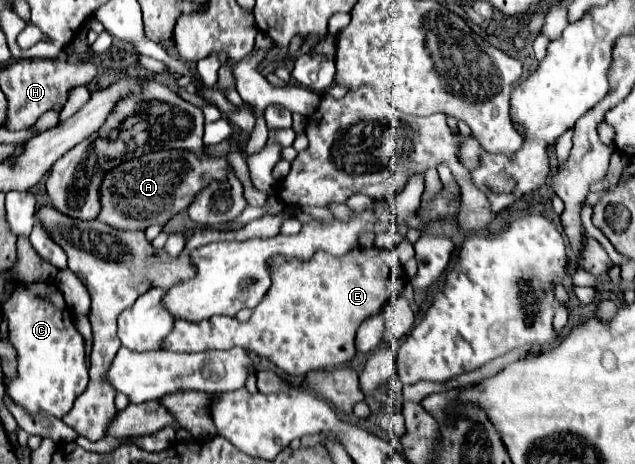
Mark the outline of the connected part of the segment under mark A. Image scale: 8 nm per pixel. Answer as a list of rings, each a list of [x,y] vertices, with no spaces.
[[[231,139],[221,145],[207,147],[207,159],[197,159],[187,151],[157,151],[121,163],[115,171],[107,171],[103,177],[103,187],[99,189],[101,213],[97,219],[121,231],[147,229],[155,223],[165,225],[171,215],[187,209],[193,201],[193,195],[209,181],[225,179],[229,169],[225,155],[233,149],[237,149],[237,145]]]

